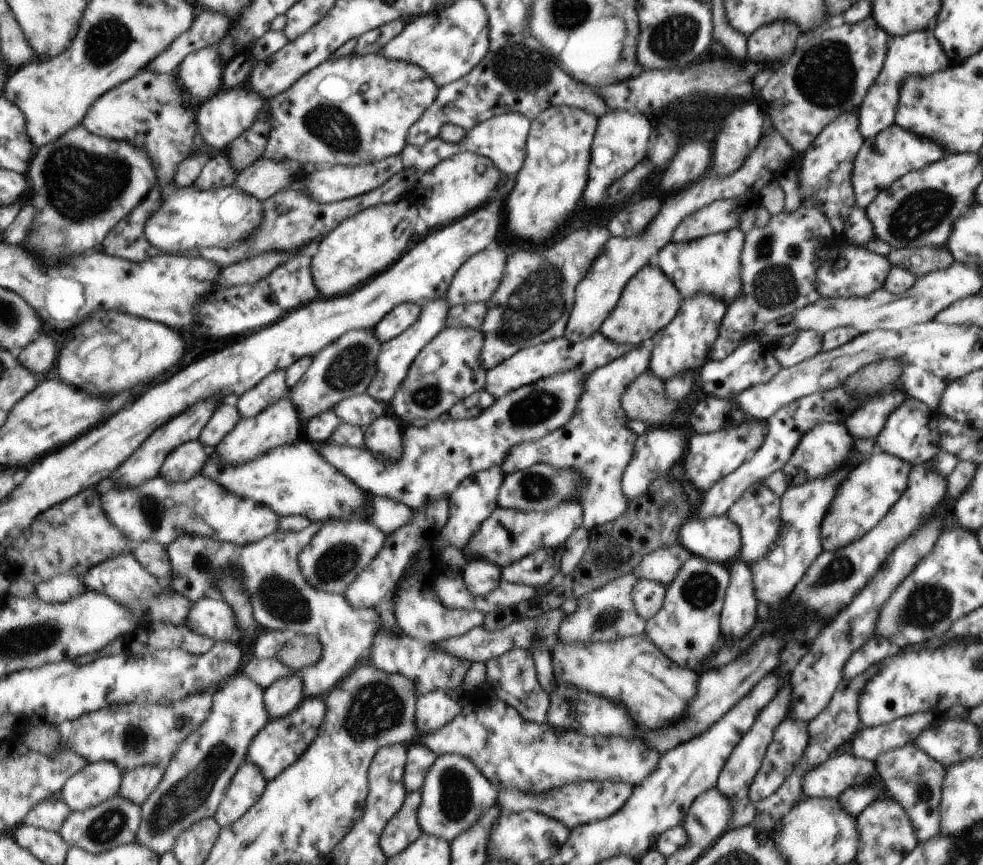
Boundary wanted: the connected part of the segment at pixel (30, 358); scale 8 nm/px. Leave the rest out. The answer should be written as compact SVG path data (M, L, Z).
M39 336L34 343L21 352L19 360L31 372L39 376L39 374L47 374L55 366L57 356L59 356L59 350L55 340L49 336Z

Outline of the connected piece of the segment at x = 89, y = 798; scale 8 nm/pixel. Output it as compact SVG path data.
M89 763L67 781L58 797L73 810L86 811L119 796L124 776L118 764Z

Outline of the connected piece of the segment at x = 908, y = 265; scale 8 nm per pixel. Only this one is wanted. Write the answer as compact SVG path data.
M945 247L891 248L885 258L891 267L907 269L915 278L931 271L946 269L954 261L952 254Z

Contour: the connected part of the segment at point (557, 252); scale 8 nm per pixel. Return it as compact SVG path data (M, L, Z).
M594 222L573 229L563 236L557 243L547 248L531 248L523 246L517 252L512 250L511 256L507 256L507 264L503 269L503 276L499 281L497 290L489 302L485 303L485 314L478 331L485 337L482 340L481 359L485 369L497 367L522 348L532 347L546 343L551 339L564 336L566 324L574 304L575 285L583 278L587 269L591 266L593 259L597 258L599 251L605 241L610 237L610 231L604 224Z

